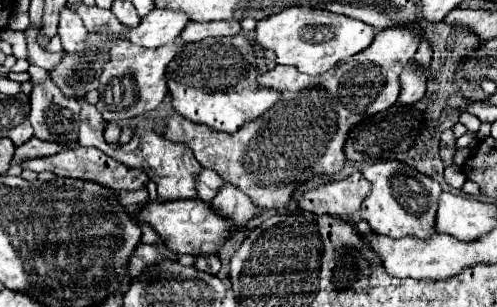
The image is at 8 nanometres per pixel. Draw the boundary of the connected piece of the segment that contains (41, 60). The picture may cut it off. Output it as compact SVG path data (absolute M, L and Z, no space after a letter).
M26 35L26 39L28 39L28 59L34 63L34 65L38 65L38 67L42 67L42 69L46 69L46 71L52 71L60 61L62 61L62 57L64 57L64 53L48 53L48 51L44 51L44 49L38 49L38 45L34 45L34 37L30 37L30 35Z

